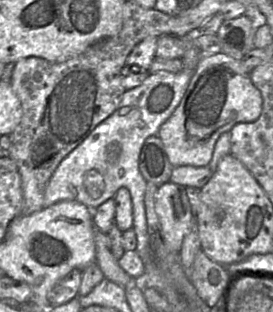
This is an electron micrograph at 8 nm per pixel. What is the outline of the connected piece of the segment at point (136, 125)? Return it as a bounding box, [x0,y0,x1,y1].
[43,67,195,280]

